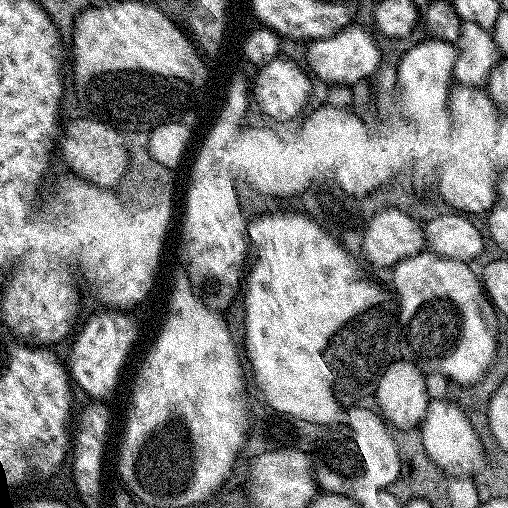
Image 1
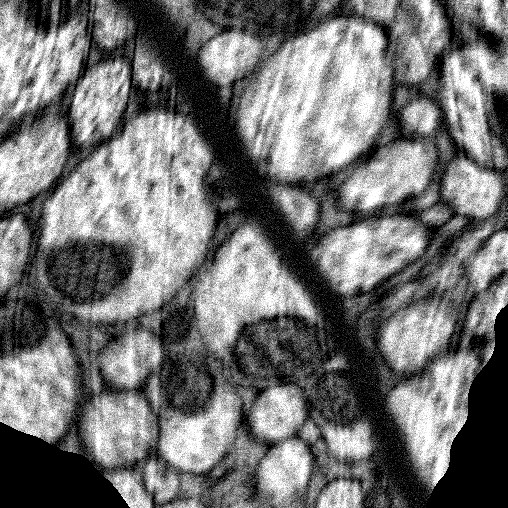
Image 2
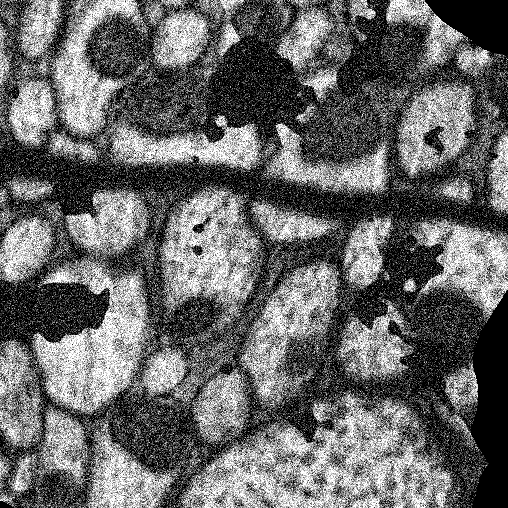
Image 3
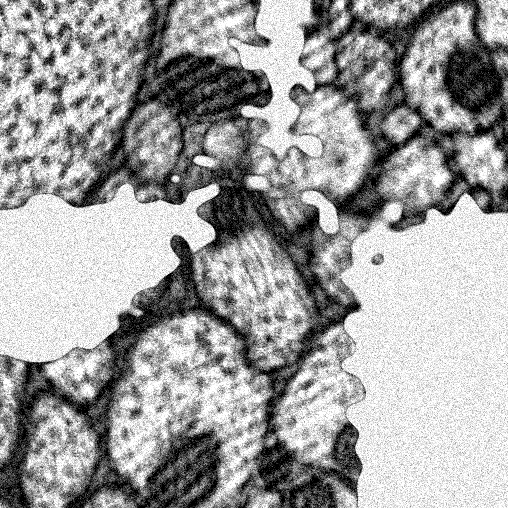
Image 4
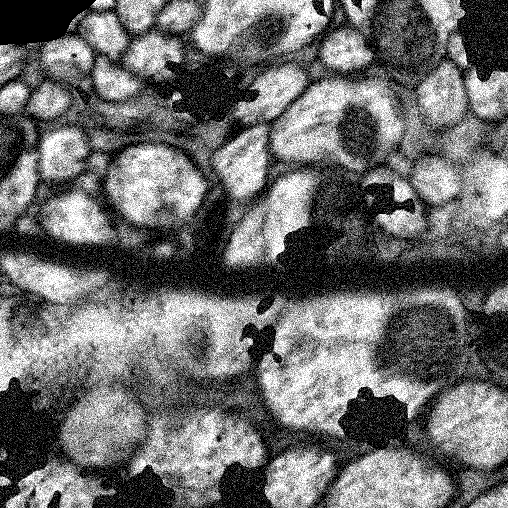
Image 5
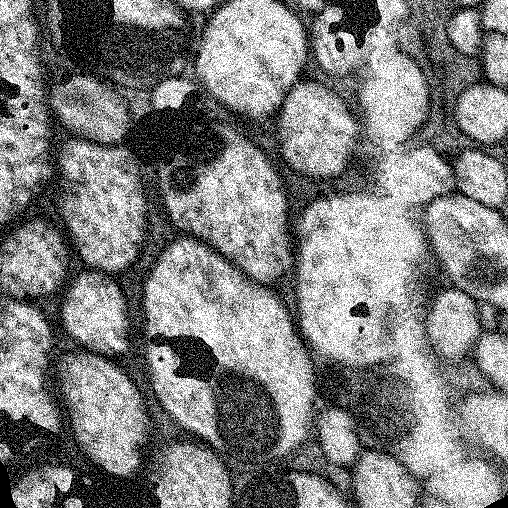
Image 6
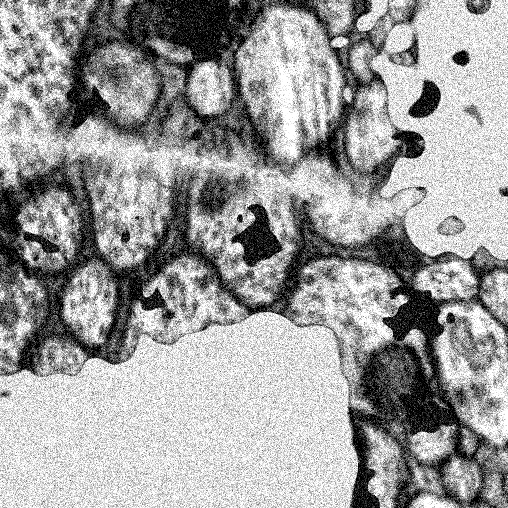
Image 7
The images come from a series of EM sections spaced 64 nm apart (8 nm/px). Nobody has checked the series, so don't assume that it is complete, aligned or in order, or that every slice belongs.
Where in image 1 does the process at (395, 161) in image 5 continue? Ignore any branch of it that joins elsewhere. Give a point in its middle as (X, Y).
(438, 387)

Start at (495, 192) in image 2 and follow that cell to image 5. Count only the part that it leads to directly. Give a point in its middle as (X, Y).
(63, 152)

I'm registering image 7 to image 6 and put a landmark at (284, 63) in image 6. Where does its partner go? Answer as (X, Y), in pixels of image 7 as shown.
(315, 119)

